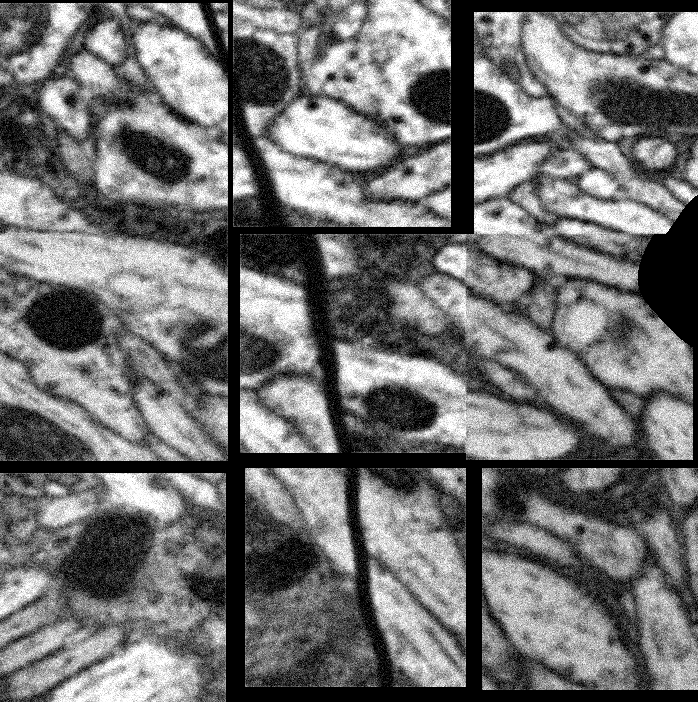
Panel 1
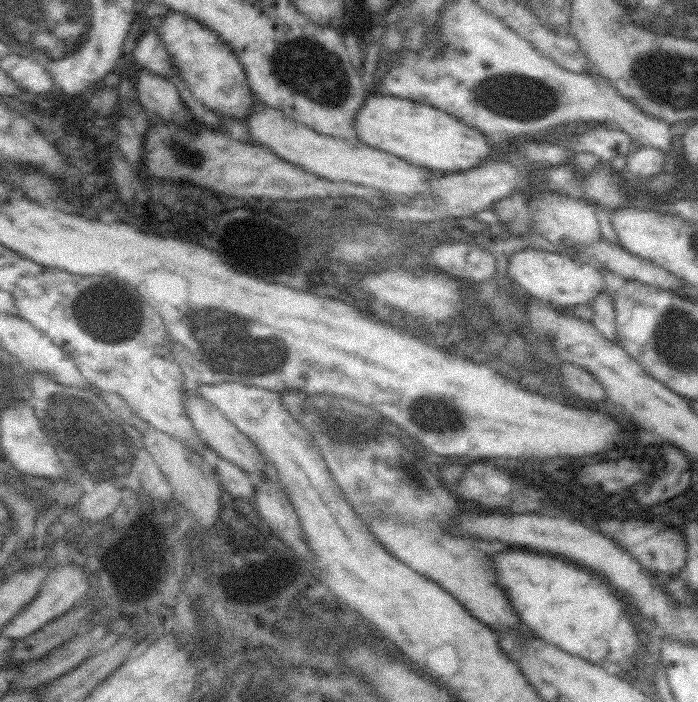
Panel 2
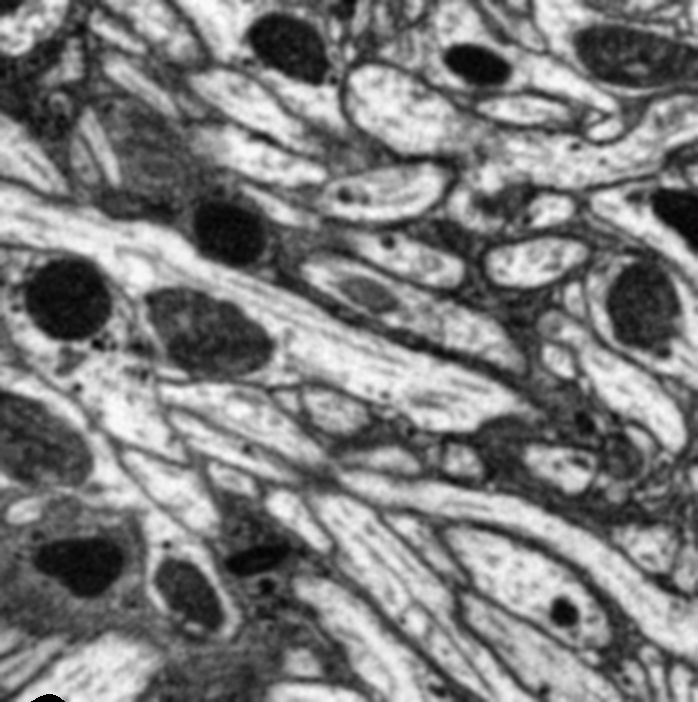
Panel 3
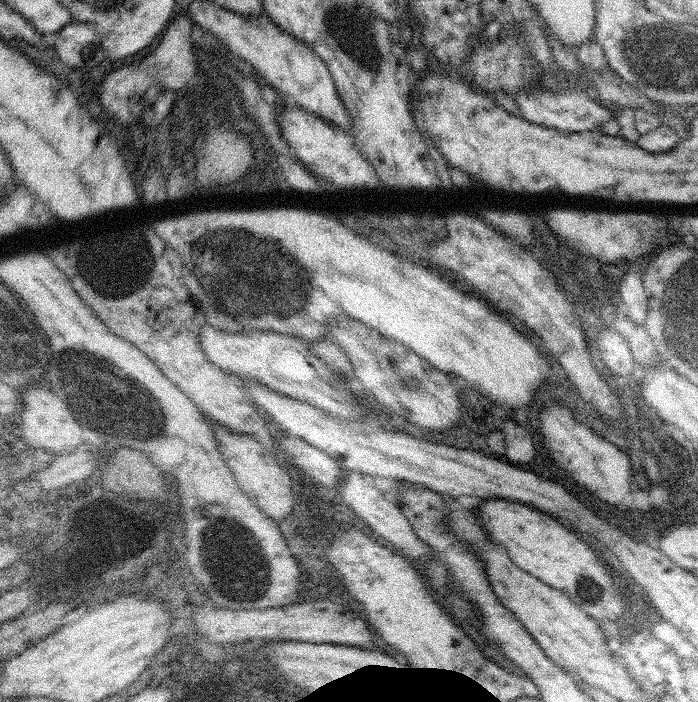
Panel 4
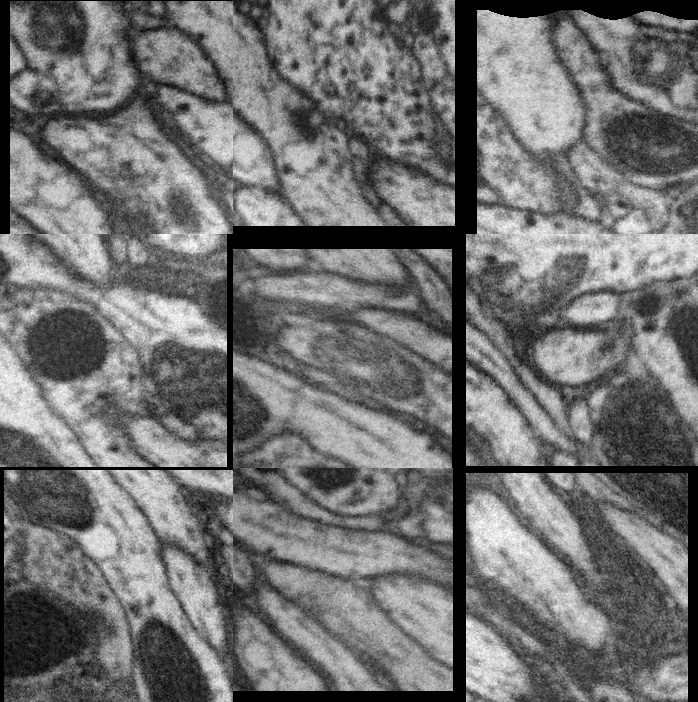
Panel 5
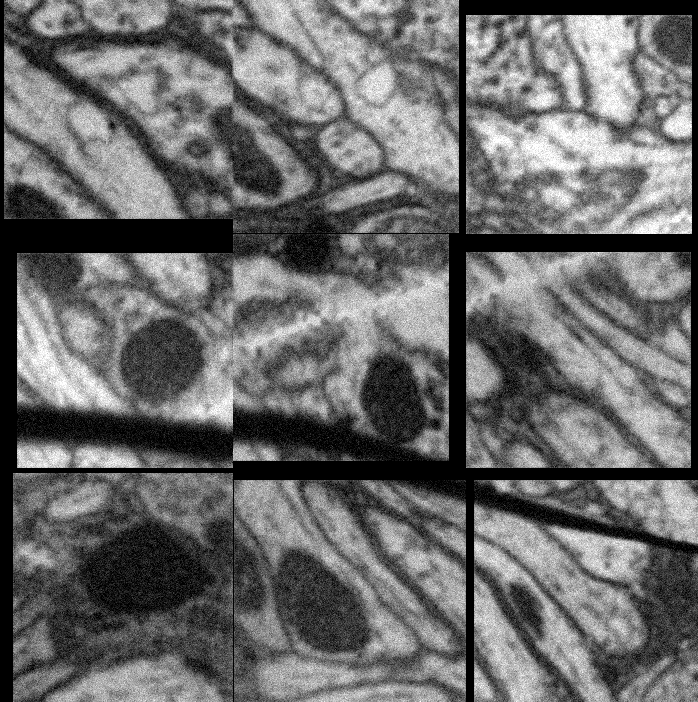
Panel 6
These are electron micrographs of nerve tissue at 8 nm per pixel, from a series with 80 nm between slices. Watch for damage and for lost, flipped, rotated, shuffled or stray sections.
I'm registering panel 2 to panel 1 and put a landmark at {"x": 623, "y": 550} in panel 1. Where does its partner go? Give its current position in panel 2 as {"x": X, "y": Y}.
{"x": 653, "y": 540}

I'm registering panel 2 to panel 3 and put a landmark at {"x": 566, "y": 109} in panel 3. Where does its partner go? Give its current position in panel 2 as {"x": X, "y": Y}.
{"x": 607, "y": 134}

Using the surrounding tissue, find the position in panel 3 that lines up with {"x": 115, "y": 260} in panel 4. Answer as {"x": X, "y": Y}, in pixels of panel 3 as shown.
{"x": 67, "y": 299}

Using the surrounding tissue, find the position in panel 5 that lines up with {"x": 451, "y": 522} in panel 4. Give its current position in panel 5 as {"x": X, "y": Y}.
{"x": 351, "y": 610}

